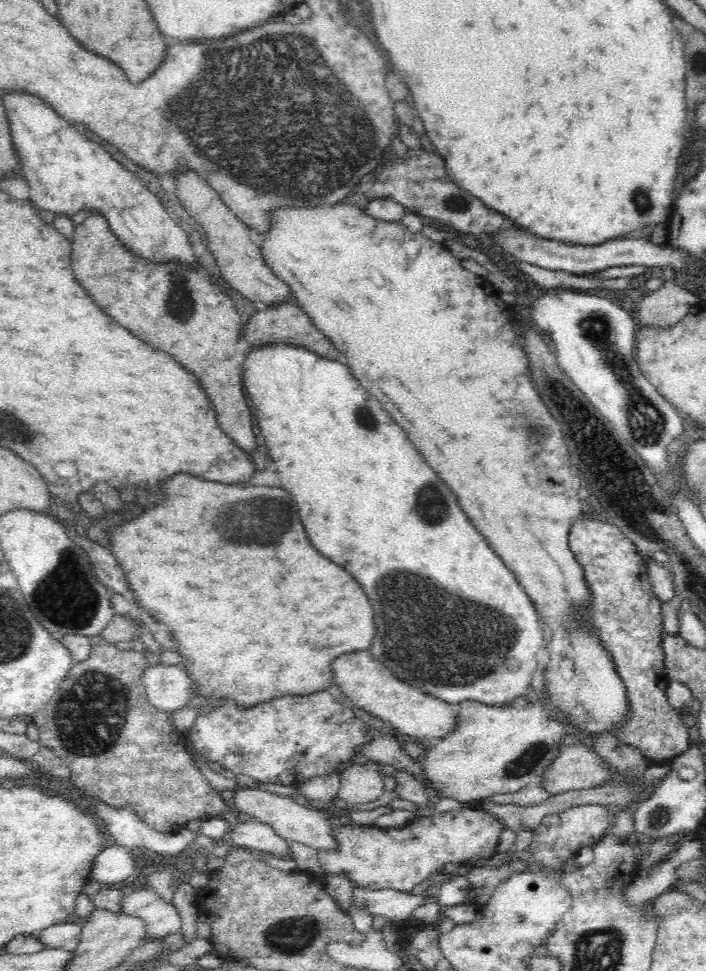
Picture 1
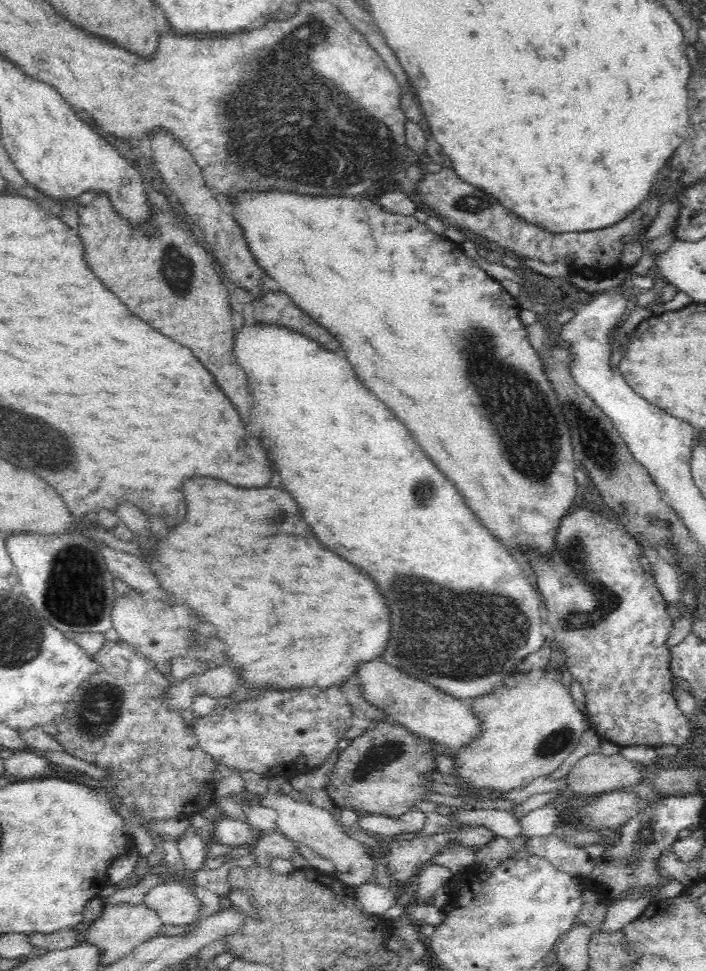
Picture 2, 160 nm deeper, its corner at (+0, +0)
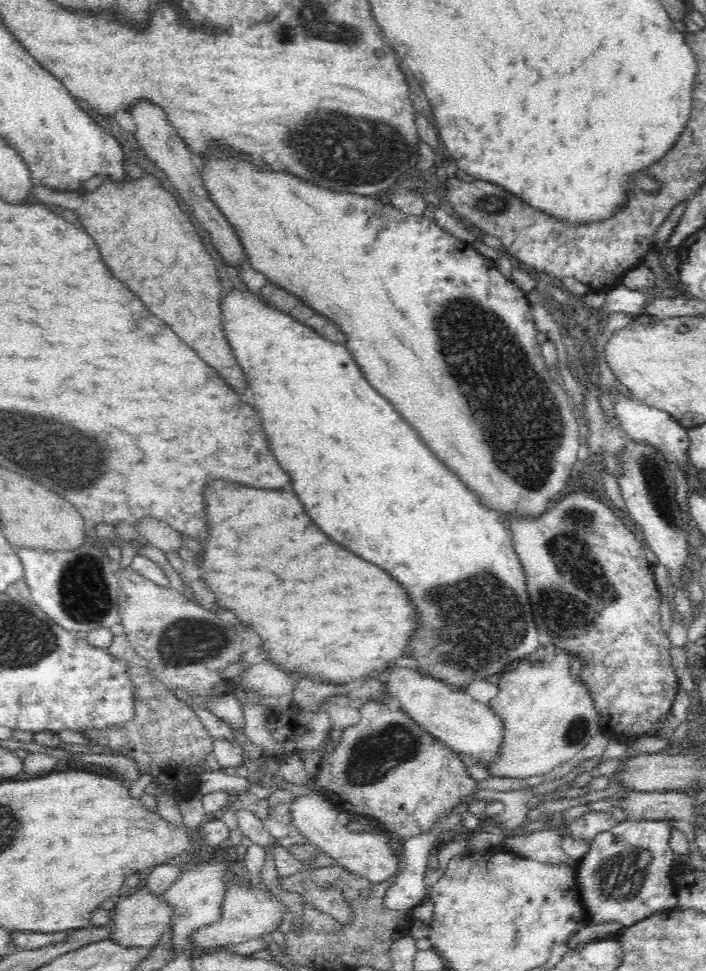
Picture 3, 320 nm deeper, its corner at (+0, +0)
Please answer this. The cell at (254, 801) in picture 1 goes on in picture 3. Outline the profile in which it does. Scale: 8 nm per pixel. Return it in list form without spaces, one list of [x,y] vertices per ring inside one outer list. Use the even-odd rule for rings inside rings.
[[[302,793],[290,804],[288,814],[290,819],[286,823],[289,827],[305,836],[307,842],[314,843],[322,853],[335,858],[344,873],[364,877],[373,884],[381,884],[398,874],[401,864],[396,859],[396,851],[390,847],[388,834],[381,828],[362,832],[348,831],[346,826],[336,821],[338,811],[334,803],[322,793]]]

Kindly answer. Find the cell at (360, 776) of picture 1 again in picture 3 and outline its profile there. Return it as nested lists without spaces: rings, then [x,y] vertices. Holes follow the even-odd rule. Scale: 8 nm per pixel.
[[[368,701],[359,708],[360,720],[343,730],[337,745],[321,762],[314,776],[315,789],[334,803],[338,812],[347,812],[373,819],[387,834],[400,838],[420,836],[436,824],[436,820],[446,819],[454,824],[452,808],[462,798],[478,792],[478,782],[470,777],[460,754],[439,745],[428,731],[420,727],[402,709],[391,710],[387,704]]]

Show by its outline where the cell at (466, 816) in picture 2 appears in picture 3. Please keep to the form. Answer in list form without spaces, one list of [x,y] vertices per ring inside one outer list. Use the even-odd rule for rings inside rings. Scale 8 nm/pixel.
[[[488,788],[479,789],[476,794],[470,794],[462,798],[458,803],[469,803],[472,799],[484,799],[487,797],[503,802],[505,809],[500,814],[491,818],[489,822],[499,826],[502,829],[515,829],[521,826],[526,820],[528,814],[528,801],[530,797],[535,796],[531,788],[517,789],[515,791],[494,791]]]

